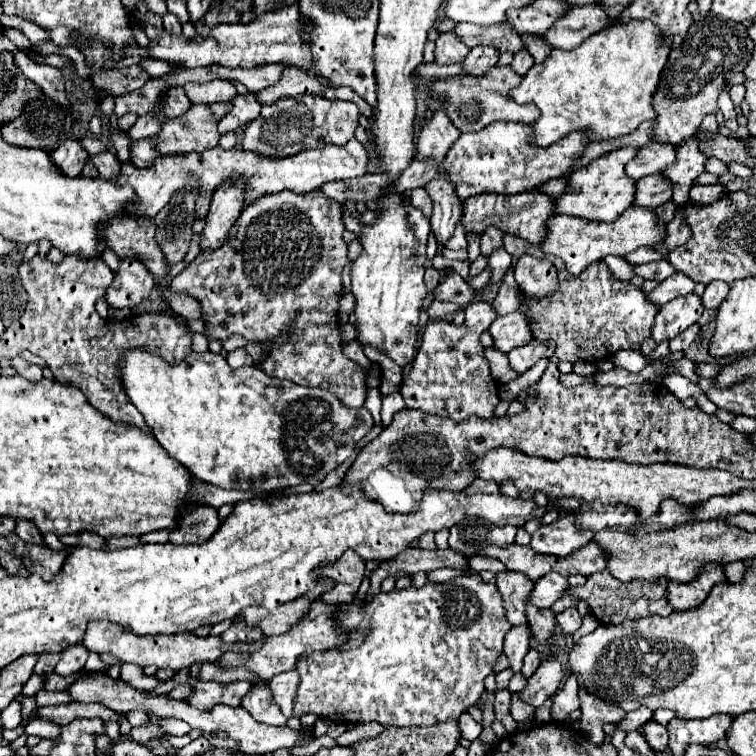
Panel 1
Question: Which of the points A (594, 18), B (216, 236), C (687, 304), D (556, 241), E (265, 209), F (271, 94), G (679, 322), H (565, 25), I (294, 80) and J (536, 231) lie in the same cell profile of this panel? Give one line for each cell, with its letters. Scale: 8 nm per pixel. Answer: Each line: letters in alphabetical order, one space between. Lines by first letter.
A H
B
C G
D
E
F I
J

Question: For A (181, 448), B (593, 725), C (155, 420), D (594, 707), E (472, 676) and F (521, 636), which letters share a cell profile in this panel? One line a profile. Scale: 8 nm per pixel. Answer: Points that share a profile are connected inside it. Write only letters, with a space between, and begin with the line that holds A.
A C
B D
E
F

